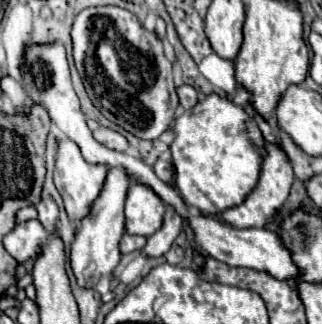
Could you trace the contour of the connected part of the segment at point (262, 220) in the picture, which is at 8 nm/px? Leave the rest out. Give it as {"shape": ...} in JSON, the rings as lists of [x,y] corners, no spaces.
{"shape":[[[268,141],[264,145],[264,149],[266,149],[266,155],[262,159],[262,171],[260,171],[260,179],[258,179],[256,187],[248,193],[244,203],[222,211],[222,219],[228,221],[232,227],[264,227],[266,223],[270,223],[272,215],[286,201],[286,197],[290,193],[290,185],[294,181],[294,171],[292,171],[286,151],[280,145],[268,143]]]}

